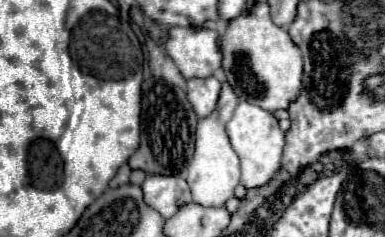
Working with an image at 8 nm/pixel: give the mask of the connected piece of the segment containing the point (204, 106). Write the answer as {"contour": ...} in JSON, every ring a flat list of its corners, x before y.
{"contour":[[206,77,206,79,188,79,186,81,188,87,188,101,192,105,192,109,196,111,196,115,202,119,206,115,210,115,216,107,218,95,220,95,220,79,218,77]]}

